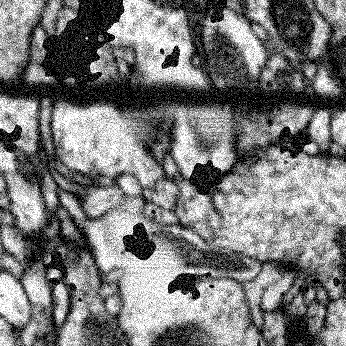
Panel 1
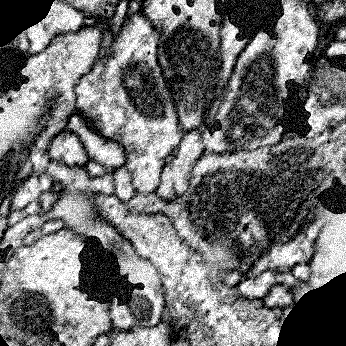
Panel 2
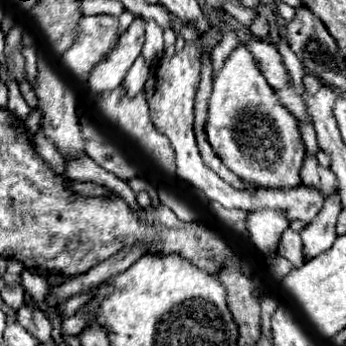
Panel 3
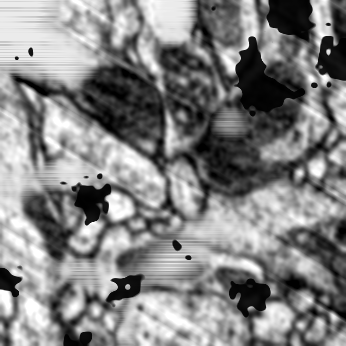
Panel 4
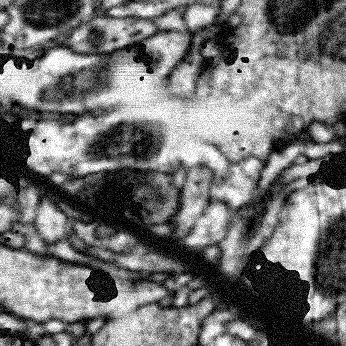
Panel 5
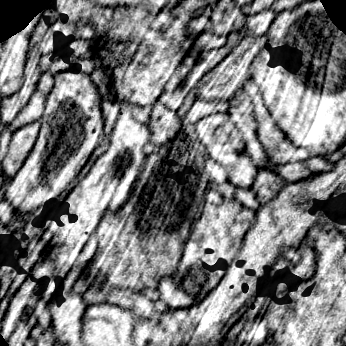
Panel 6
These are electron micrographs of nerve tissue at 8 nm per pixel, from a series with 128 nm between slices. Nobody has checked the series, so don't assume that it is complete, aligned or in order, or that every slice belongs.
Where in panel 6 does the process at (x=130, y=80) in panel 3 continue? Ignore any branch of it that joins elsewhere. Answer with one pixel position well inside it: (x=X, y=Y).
(x=67, y=307)

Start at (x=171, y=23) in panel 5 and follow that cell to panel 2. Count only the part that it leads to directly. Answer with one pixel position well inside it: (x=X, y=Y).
(x=252, y=288)

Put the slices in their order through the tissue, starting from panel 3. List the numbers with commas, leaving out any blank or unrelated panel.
3, 6, 5, 1, 4, 2

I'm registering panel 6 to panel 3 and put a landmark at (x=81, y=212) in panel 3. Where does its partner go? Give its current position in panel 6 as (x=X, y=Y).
(x=292, y=228)

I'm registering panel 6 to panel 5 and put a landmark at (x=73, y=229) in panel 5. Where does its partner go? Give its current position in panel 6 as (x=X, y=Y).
(x=172, y=310)

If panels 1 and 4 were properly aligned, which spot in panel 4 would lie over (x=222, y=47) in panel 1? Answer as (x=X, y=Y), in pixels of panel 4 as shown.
(x=225, y=21)

